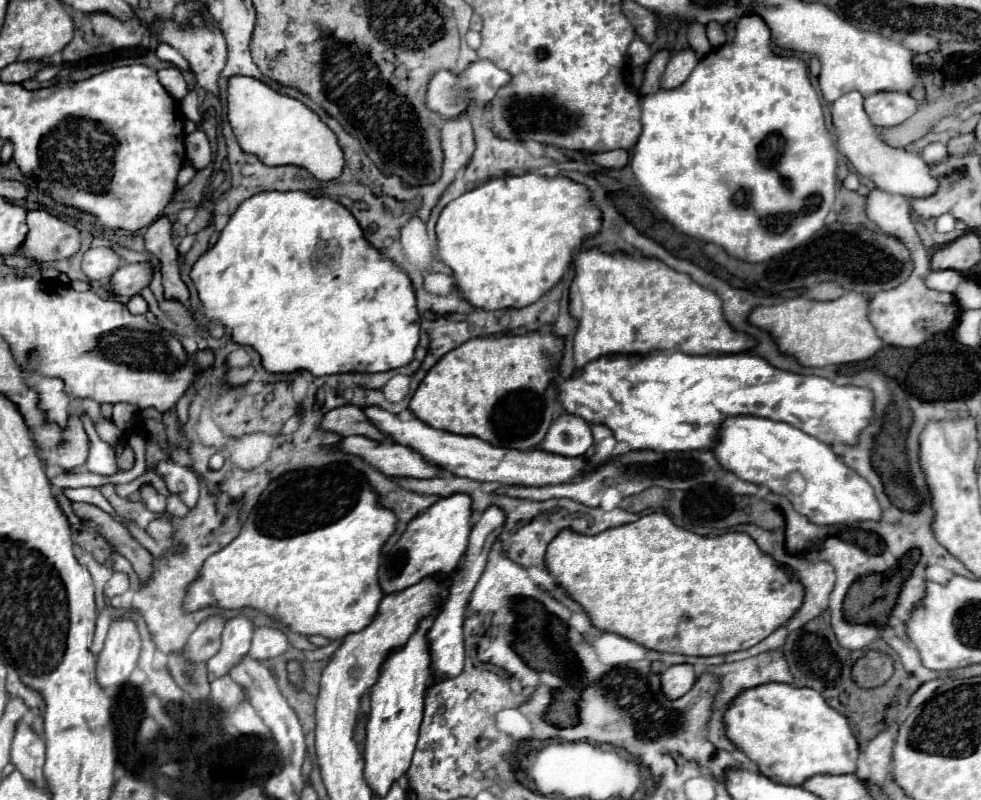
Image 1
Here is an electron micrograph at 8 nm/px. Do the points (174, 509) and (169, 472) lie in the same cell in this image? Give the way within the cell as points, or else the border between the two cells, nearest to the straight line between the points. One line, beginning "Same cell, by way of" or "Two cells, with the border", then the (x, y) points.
Two cells, with the border (171, 493), (180, 496), (180, 498), (183, 500), (183, 503), (185, 503), (185, 505), (187, 505), (188, 508), (190, 508)

